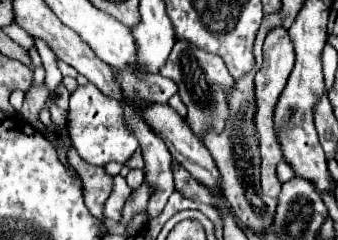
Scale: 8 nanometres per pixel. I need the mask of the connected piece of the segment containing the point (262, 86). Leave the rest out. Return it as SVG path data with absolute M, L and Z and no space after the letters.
M273 28L263 44L263 66L255 76L255 96L257 96L257 118L255 118L255 126L259 132L259 140L261 140L261 188L263 194L267 196L277 196L281 192L281 182L275 176L275 166L277 162L281 162L281 146L275 138L275 130L273 130L273 106L281 94L281 90L287 84L287 78L293 70L293 62L295 62L295 52L293 52L293 42L289 38L289 34L281 28Z

